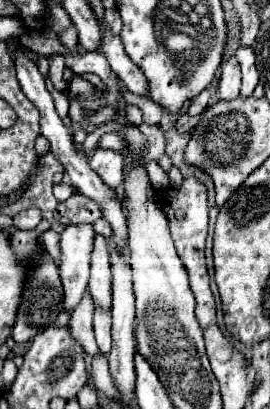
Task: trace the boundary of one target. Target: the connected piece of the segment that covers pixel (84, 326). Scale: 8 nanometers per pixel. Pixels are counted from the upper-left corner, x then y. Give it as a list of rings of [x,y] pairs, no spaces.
[[[86,293],[86,297],[80,301],[80,305],[74,309],[72,317],[70,317],[70,333],[72,333],[72,339],[76,343],[80,343],[88,355],[96,355],[100,353],[98,351],[98,345],[96,345],[96,339],[94,339],[94,329],[92,329],[92,315],[94,315],[94,305],[92,305],[92,299],[90,295]]]

